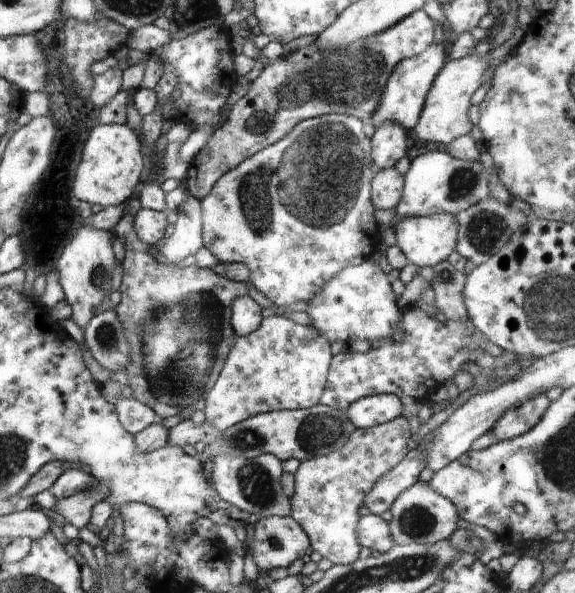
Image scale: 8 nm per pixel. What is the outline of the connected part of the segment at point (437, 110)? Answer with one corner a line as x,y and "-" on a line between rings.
516,29
513,36
500,44
485,56
470,54
457,60
449,60
442,66
428,90
422,113
414,129
410,131
410,144
416,141
432,141
450,145
457,137
468,135
472,124
468,121
468,109
471,106
470,97
478,87
482,86
482,75
494,59
501,59
510,54
513,49
521,45
526,34
521,29

